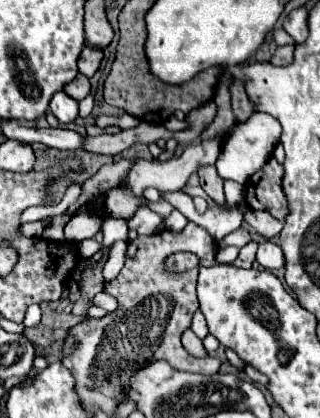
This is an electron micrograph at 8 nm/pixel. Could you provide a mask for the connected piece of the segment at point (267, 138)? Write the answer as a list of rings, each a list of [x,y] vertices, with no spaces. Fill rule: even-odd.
[[[256,111],[244,125],[234,125],[230,135],[228,135],[228,141],[222,143],[222,151],[220,151],[220,157],[216,161],[216,169],[218,169],[218,175],[222,179],[232,179],[232,181],[248,181],[252,173],[256,173],[264,161],[268,161],[272,157],[272,151],[274,151],[274,145],[278,143],[280,139],[280,125],[274,117],[270,117],[268,113],[262,113],[262,111]]]

